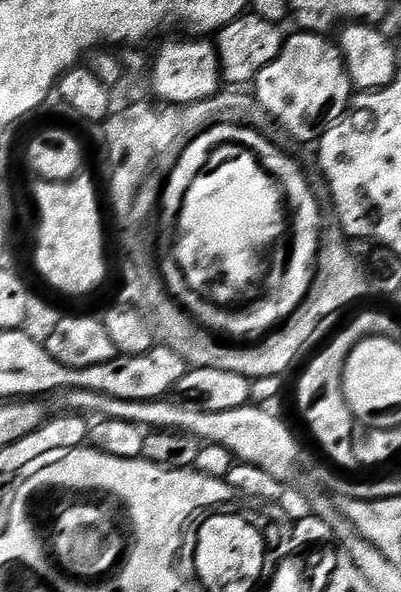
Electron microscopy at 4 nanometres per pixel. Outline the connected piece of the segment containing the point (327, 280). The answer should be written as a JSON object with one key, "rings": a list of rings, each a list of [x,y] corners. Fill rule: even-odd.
{"rings":[[[224,87],[219,93],[185,105],[152,105],[151,100],[146,100],[136,103],[126,111],[109,116],[108,120],[103,122],[102,129],[104,141],[108,144],[110,171],[116,175],[116,198],[110,201],[110,208],[113,209],[114,223],[122,230],[120,241],[124,244],[123,304],[140,313],[150,327],[153,342],[174,351],[174,355],[178,355],[178,359],[182,359],[185,366],[210,371],[230,371],[253,382],[267,377],[283,378],[284,372],[299,359],[300,352],[311,343],[312,336],[320,329],[320,324],[327,317],[342,312],[347,305],[362,300],[370,293],[370,286],[357,254],[355,257],[348,246],[350,238],[340,226],[328,180],[320,172],[320,162],[315,156],[299,158],[298,161],[304,176],[308,178],[308,186],[321,216],[320,245],[316,248],[312,286],[308,288],[308,294],[302,299],[300,306],[279,327],[261,336],[255,343],[229,343],[199,325],[164,286],[158,260],[158,237],[155,232],[147,233],[147,229],[151,225],[153,228],[153,217],[157,212],[164,186],[182,151],[190,147],[195,137],[215,125],[241,125],[247,129],[261,131],[273,128],[272,118],[260,106],[257,97],[251,92],[244,92],[248,91]],[[124,173],[128,173],[128,177],[144,177],[144,181],[140,181],[140,193],[144,193],[144,197],[140,197],[140,201],[132,201],[132,205],[124,205]],[[124,213],[132,213],[132,221],[128,221]]]}

